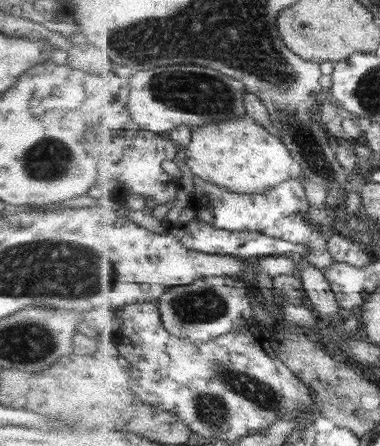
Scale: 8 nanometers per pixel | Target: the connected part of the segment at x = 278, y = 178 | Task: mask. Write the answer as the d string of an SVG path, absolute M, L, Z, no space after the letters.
M248 114L244 117L235 117L220 123L211 123L210 125L194 128L192 141L185 150L185 163L192 170L194 176L215 183L234 193L254 194L268 191L294 177L297 168L293 153L281 138L254 121Z

